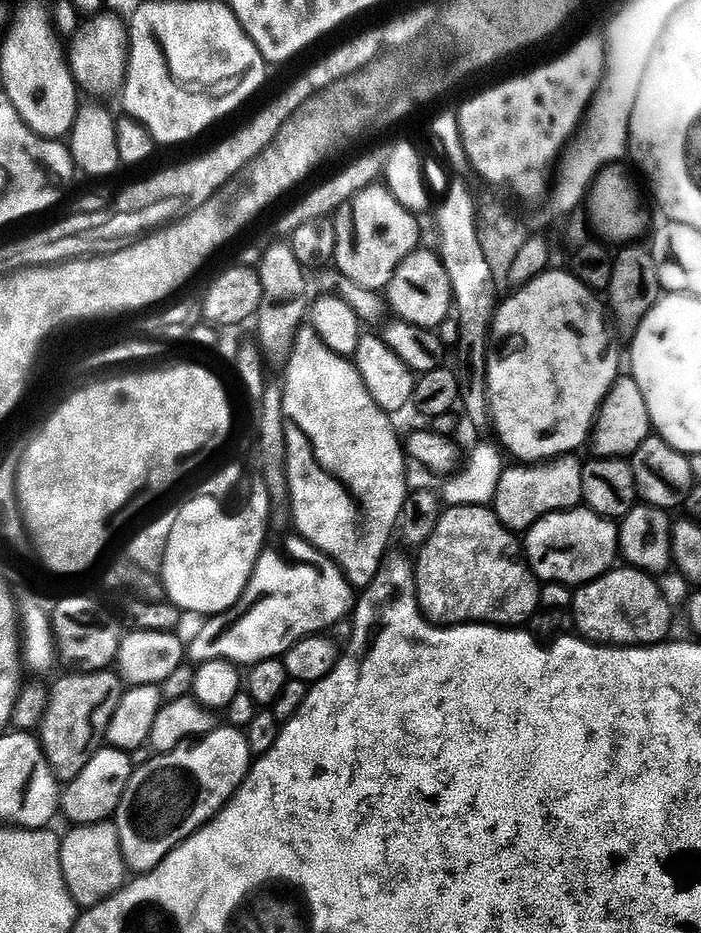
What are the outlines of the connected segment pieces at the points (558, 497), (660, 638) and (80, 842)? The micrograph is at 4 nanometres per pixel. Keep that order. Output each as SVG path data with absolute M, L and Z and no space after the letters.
M576 458L549 460L543 464L517 463L505 467L494 499L496 517L514 534L523 534L547 515L581 507L583 478L584 469Z
M616 566L604 576L577 587L572 597L571 615L576 615L575 631L593 644L617 648L639 648L662 644L672 632L672 604L649 573L631 566Z
M105 822L103 824L81 824L69 827L68 833L63 833L60 842L60 861L62 872L66 878L66 884L72 897L81 909L87 910L98 906L103 900L111 900L116 896L115 892L125 887L130 876L128 863L124 860L124 851L120 845L120 834L115 823Z

